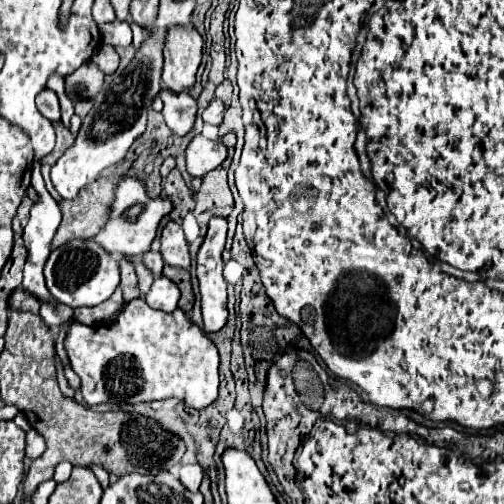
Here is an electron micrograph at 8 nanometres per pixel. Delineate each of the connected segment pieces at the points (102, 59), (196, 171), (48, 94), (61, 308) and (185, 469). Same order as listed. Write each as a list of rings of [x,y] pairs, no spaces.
[[[101,43],[97,49],[95,49],[95,63],[97,67],[105,73],[105,75],[111,75],[117,71],[119,67],[119,55],[115,51],[113,45],[107,45],[107,43]]]
[[[197,135],[187,147],[187,171],[193,177],[203,177],[217,169],[227,159],[227,147],[221,141],[209,141]]]
[[[45,89],[43,93],[39,93],[37,97],[37,109],[43,117],[47,117],[49,121],[59,121],[61,119],[61,113],[59,113],[59,99],[53,91]]]
[[[57,302],[55,306],[48,303],[42,303],[39,315],[47,326],[56,327],[72,318],[73,309],[60,302]]]
[[[195,463],[195,465],[183,465],[179,477],[181,477],[181,483],[183,483],[187,489],[197,491],[199,485],[201,485],[201,479],[203,479],[203,469],[201,469],[201,465],[197,465],[197,463]]]

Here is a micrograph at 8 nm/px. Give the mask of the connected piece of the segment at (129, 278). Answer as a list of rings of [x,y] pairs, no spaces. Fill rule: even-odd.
[[[123,257],[119,261],[119,267],[121,267],[121,289],[123,289],[125,301],[131,301],[131,299],[141,297],[141,291],[137,287],[137,275],[133,271],[133,265]]]

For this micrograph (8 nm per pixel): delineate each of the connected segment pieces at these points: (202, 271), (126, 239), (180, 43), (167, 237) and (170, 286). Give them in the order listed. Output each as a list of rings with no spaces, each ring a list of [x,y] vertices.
[[[213,217],[209,221],[209,231],[197,255],[197,279],[201,287],[201,311],[203,311],[203,321],[205,321],[205,327],[203,327],[205,333],[217,333],[227,323],[227,283],[221,273],[223,271],[221,253],[225,247],[225,237],[227,237],[227,219]]]
[[[123,177],[115,187],[115,197],[111,201],[111,215],[107,219],[107,225],[103,225],[103,229],[93,239],[107,253],[121,253],[127,257],[143,255],[149,251],[161,219],[171,211],[173,211],[173,203],[161,197],[151,199],[145,191],[145,183],[139,177]]]
[[[175,27],[167,33],[163,49],[163,85],[173,93],[187,91],[195,85],[195,73],[201,63],[203,39],[191,27]]]
[[[171,221],[163,229],[163,233],[161,233],[161,255],[163,255],[163,261],[167,265],[189,269],[189,247],[187,247],[181,225]]]
[[[159,275],[159,277],[155,277],[155,281],[151,285],[151,291],[145,295],[145,299],[147,299],[147,305],[151,309],[171,313],[171,311],[177,309],[179,289],[177,289],[177,285],[173,281],[169,281],[167,277]]]

